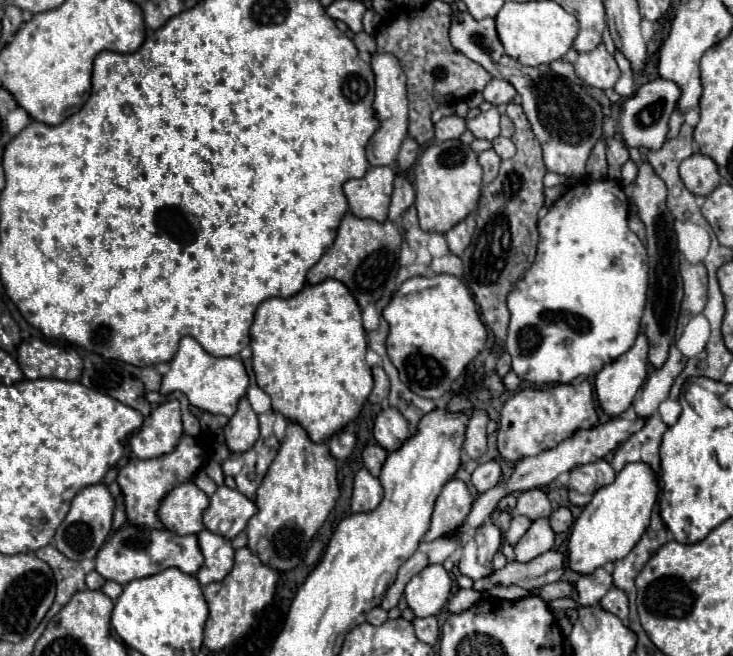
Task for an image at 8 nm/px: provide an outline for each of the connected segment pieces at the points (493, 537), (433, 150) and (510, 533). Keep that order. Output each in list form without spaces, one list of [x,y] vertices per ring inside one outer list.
[[[493,522],[479,526],[477,534],[463,546],[459,572],[471,580],[485,578],[493,572],[493,554],[501,548],[501,532]]]
[[[447,140],[425,148],[415,164],[415,208],[421,230],[445,234],[453,224],[461,222],[477,208],[481,186],[477,154],[461,140]]]
[[[515,516],[515,518],[511,520],[509,530],[505,532],[505,540],[507,540],[511,546],[515,546],[525,532],[527,532],[529,526],[531,526],[531,520],[529,520],[527,516]]]

